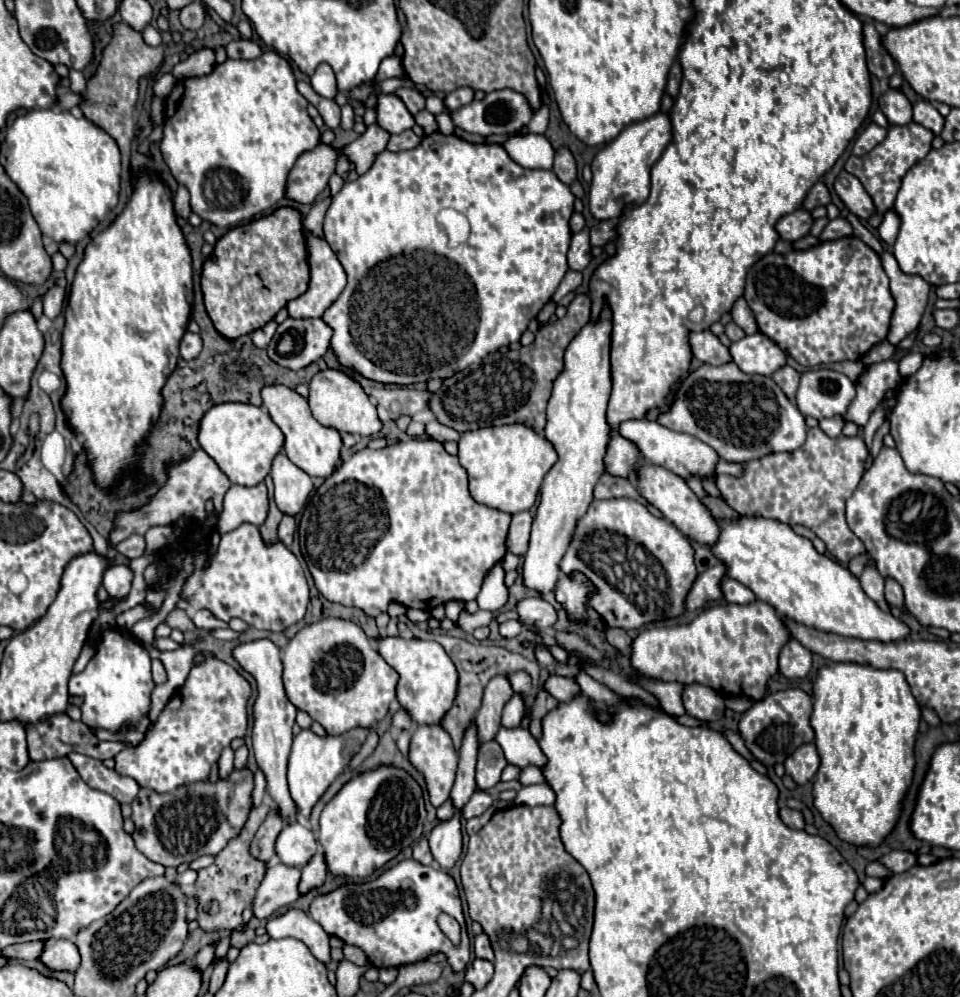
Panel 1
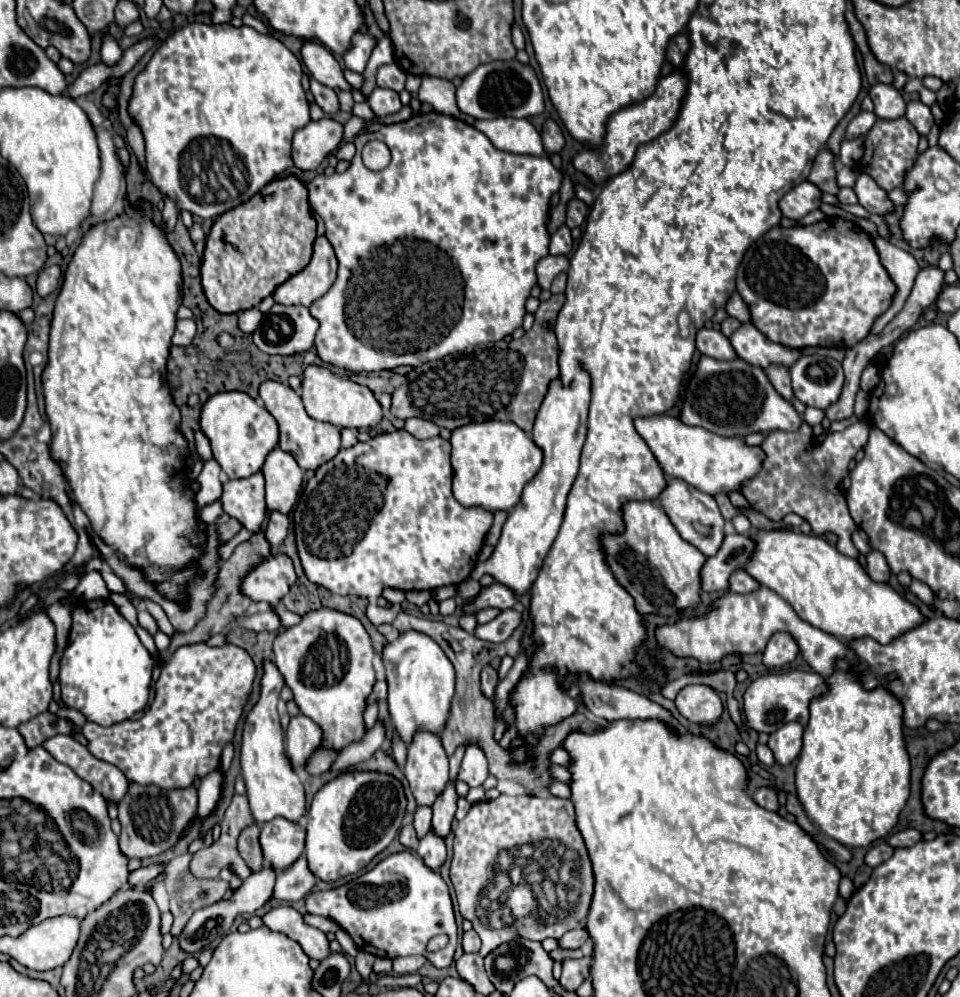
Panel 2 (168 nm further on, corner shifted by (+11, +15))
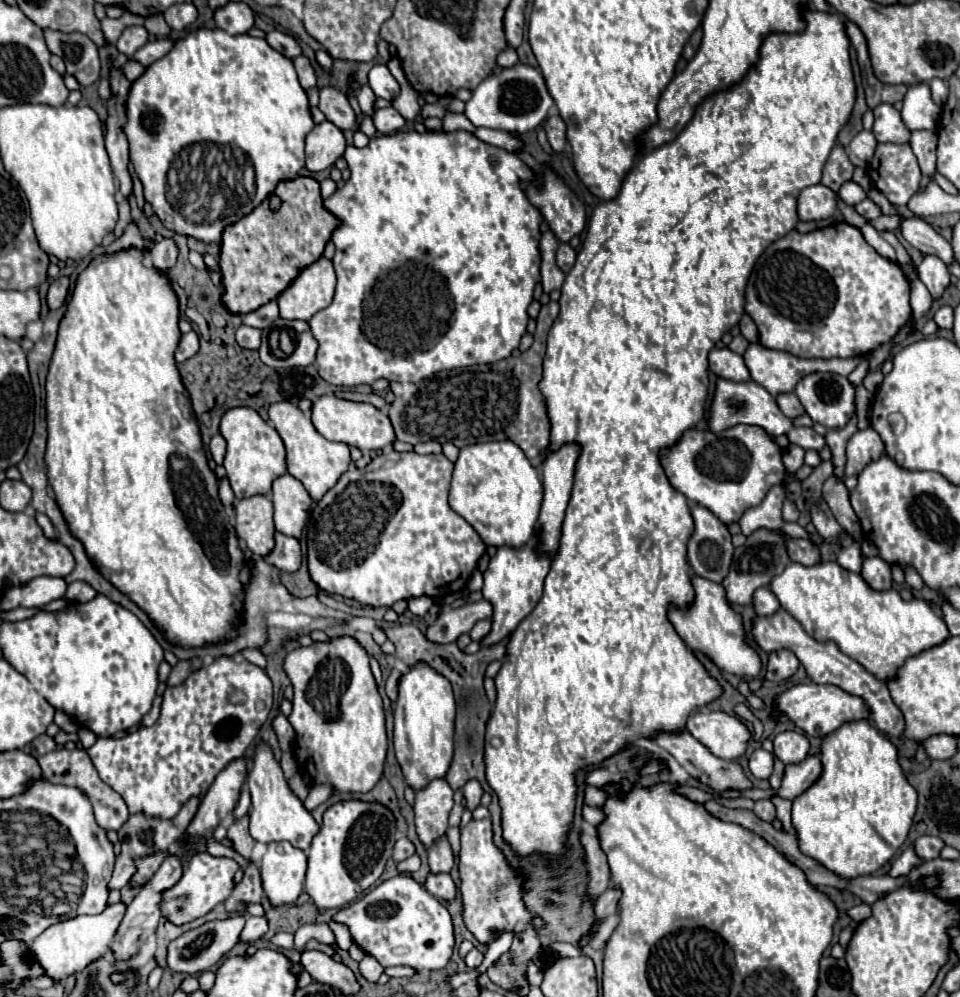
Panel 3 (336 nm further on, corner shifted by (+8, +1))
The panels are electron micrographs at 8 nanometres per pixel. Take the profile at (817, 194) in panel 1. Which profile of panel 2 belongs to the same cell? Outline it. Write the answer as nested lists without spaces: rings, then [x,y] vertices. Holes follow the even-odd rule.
[[[820,151],[818,157],[814,159],[810,177],[810,183],[814,183],[820,191],[824,193],[838,193],[838,185],[836,185],[836,169],[834,169],[834,155],[830,151]]]

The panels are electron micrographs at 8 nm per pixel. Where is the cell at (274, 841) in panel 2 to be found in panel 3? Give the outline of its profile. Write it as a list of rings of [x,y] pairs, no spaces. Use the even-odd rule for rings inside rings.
[[[269,843],[259,871],[269,903],[273,907],[291,905],[303,893],[307,857],[291,843]]]

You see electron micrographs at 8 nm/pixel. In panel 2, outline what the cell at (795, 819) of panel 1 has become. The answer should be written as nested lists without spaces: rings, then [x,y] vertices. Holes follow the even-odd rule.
[[[760,787],[758,791],[754,791],[754,801],[758,803],[758,805],[762,805],[764,809],[768,809],[768,811],[778,811],[778,795],[776,795],[776,791],[774,789],[770,789],[770,787]]]

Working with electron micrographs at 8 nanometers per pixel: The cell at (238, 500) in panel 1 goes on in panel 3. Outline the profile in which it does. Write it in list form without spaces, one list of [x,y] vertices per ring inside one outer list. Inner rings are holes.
[[[255,495],[241,499],[235,507],[235,529],[245,547],[267,557],[275,547],[275,527],[273,527],[273,503],[267,495]]]

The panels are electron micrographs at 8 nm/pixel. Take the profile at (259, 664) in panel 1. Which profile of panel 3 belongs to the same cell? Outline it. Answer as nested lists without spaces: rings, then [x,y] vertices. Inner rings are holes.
[[[263,743],[257,747],[255,757],[253,757],[253,767],[249,769],[247,775],[247,785],[251,791],[251,837],[255,841],[261,843],[271,843],[271,841],[289,841],[293,847],[305,851],[311,845],[311,839],[317,835],[319,825],[315,823],[315,819],[311,817],[311,813],[303,807],[303,803],[293,795],[293,791],[289,789],[283,771],[279,767],[279,763],[275,761],[271,749],[267,749]]]

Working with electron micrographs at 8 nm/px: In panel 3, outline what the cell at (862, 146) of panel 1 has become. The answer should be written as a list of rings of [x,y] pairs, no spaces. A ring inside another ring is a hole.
[[[859,131],[847,149],[851,163],[855,167],[861,167],[861,169],[867,167],[875,155],[875,147],[877,147],[877,141],[875,141],[873,133],[871,131]]]

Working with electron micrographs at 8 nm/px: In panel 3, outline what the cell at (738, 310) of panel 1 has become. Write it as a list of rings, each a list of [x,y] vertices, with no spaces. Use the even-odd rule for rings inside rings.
[[[743,315],[741,323],[739,323],[739,329],[741,329],[741,335],[749,341],[749,343],[757,343],[759,341],[759,335],[757,335],[757,325],[753,323],[753,319],[749,315]]]

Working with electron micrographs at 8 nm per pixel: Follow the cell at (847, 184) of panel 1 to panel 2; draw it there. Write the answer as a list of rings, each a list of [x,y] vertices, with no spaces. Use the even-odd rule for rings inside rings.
[[[860,173],[858,179],[856,179],[856,185],[854,185],[854,191],[856,191],[858,203],[860,203],[864,209],[868,209],[870,213],[884,215],[884,213],[892,211],[892,203],[890,203],[890,199],[886,197],[886,191],[880,189],[870,175]]]

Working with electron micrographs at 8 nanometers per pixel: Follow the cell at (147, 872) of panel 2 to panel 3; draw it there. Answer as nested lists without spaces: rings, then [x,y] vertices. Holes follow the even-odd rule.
[[[117,903],[107,907],[101,915],[79,915],[61,923],[55,923],[53,927],[47,927],[31,945],[33,957],[43,965],[45,973],[53,977],[55,981],[61,981],[69,977],[71,973],[83,971],[93,959],[101,959],[109,951],[109,945],[113,941],[113,935],[117,933],[117,927],[125,915],[125,905]]]

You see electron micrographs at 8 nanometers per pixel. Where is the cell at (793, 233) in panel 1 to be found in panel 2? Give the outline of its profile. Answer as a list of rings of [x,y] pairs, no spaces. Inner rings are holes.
[[[804,181],[790,189],[782,199],[780,199],[780,211],[784,217],[800,221],[804,215],[820,207],[820,189],[812,185],[810,181]]]

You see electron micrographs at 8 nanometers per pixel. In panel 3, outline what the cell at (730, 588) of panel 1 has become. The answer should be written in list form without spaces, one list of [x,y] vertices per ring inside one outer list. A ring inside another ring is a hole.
[[[761,587],[761,589],[755,591],[755,601],[753,601],[753,605],[755,605],[755,609],[757,609],[757,615],[771,615],[771,613],[775,613],[775,611],[781,607],[779,599],[777,599],[777,597],[773,595],[773,591],[769,591],[767,587]]]

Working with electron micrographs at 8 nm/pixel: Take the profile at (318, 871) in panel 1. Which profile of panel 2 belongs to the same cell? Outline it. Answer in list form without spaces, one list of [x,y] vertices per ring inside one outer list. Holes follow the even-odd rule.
[[[302,855],[302,857],[298,857],[298,861],[294,861],[294,865],[278,871],[274,899],[278,899],[278,901],[304,899],[310,893],[310,889],[314,887],[314,883],[316,883],[316,877],[308,869],[308,861]]]

